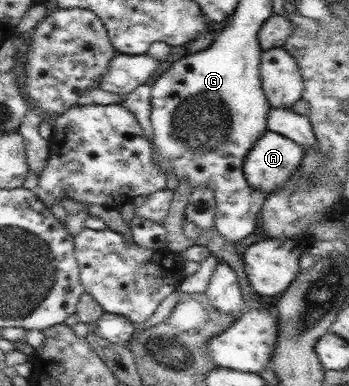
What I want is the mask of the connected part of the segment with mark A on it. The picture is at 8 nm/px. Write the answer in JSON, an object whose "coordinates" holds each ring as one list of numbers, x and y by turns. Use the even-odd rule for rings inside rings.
{"coordinates":[[266,130,244,159,244,176,252,187,269,195,278,191,302,163,304,149,294,140]]}

